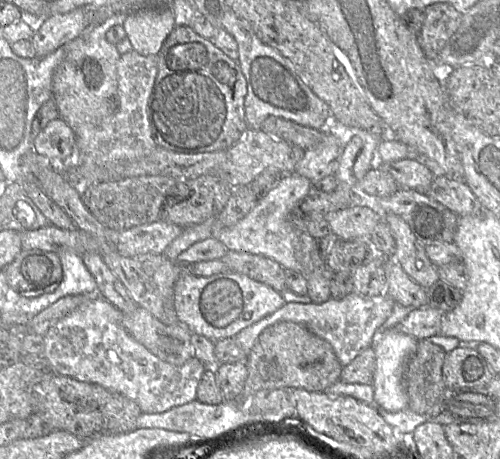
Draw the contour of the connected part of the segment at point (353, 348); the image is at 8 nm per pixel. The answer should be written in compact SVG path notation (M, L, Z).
M355 292L348 294L343 299L331 297L321 304L285 303L277 311L244 328L233 338L245 353L249 353L255 340L265 328L279 321L294 322L326 340L344 367L366 348L374 346L379 335L379 328L390 316L394 304L395 301L387 294L364 297Z

